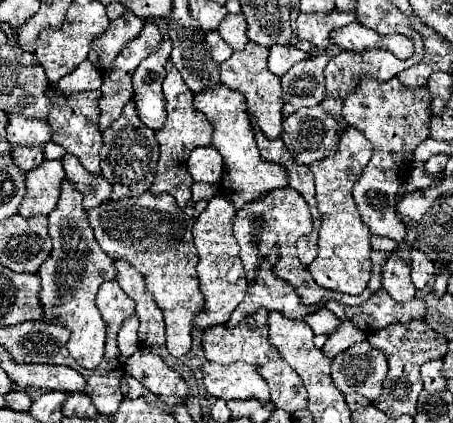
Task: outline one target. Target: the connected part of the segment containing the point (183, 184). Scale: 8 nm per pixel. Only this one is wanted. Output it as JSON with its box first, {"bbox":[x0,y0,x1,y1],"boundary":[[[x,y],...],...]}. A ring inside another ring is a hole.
{"bbox":[151,60,213,208],"boundary":[[[171,60],[167,62],[167,76],[163,80],[163,94],[165,94],[165,106],[167,106],[167,120],[165,120],[165,126],[159,132],[155,132],[157,142],[161,146],[161,158],[157,164],[151,192],[153,194],[169,192],[177,200],[179,208],[185,208],[187,202],[191,200],[191,184],[193,184],[193,178],[189,176],[189,170],[187,170],[187,158],[189,158],[193,148],[211,144],[213,128],[209,124],[209,120],[193,108],[193,92],[187,88],[187,84],[183,82],[181,74],[171,64]]]}

